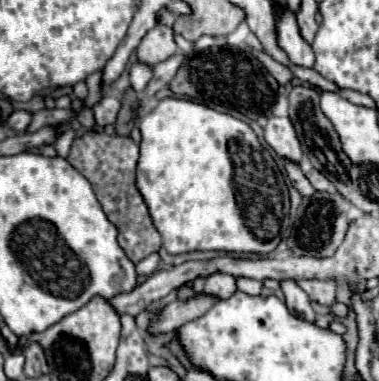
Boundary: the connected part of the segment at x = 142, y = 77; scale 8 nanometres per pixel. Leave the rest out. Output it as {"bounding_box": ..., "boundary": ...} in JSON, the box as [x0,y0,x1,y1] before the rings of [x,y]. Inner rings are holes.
{"bounding_box":[130,64,152,92],"boundary":[[[134,64],[130,70],[130,84],[136,92],[142,92],[144,86],[148,84],[148,80],[152,78],[152,70],[144,64]]]}

